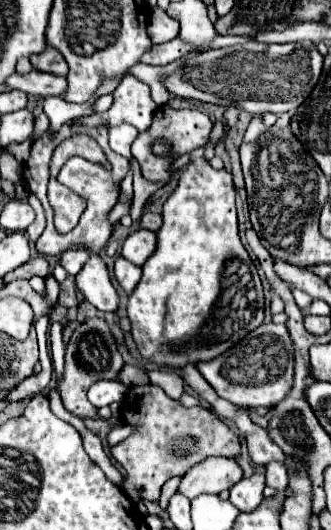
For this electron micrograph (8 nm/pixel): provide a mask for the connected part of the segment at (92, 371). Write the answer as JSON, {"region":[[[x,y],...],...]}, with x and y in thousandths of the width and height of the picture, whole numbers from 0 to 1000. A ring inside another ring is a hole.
{"region":[[[284,600],[284,604],[266,604],[254,611],[242,611],[224,623],[224,630],[218,630],[205,653],[199,653],[193,709],[169,725],[169,736],[175,736],[181,751],[187,751],[193,770],[211,781],[224,781],[224,785],[236,785],[248,792],[260,792],[260,789],[308,789],[308,785],[296,785],[296,774],[260,755],[260,740],[296,717],[356,717],[356,706],[363,706],[369,691],[375,691],[375,679],[369,679],[369,672],[363,672],[363,664],[350,657],[344,634],[338,634],[332,619],[320,615],[320,608]]]}

